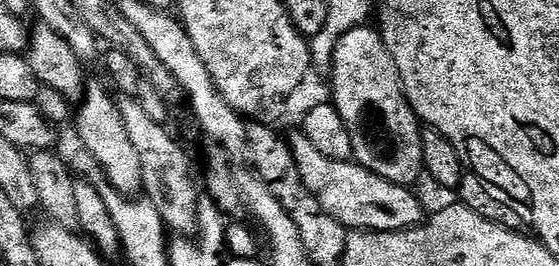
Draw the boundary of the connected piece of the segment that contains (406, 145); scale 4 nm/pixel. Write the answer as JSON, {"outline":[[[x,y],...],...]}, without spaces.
{"outline":[[[364,26],[349,30],[337,42],[335,57],[329,69],[331,92],[335,109],[341,114],[351,135],[354,163],[368,168],[374,176],[385,178],[394,184],[415,186],[425,172],[423,165],[423,128],[419,115],[413,110],[407,92],[401,82],[401,74],[385,46],[382,35],[374,27]]]}

